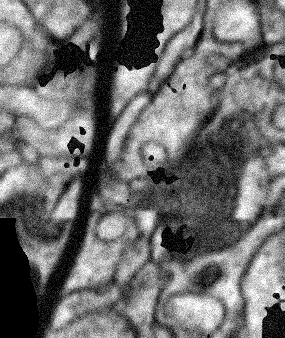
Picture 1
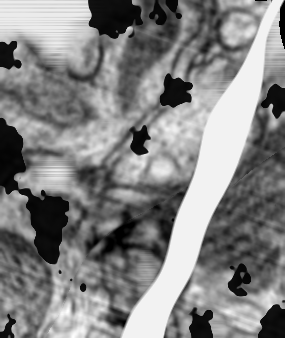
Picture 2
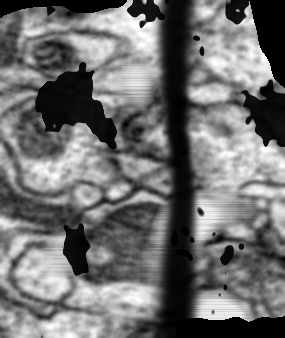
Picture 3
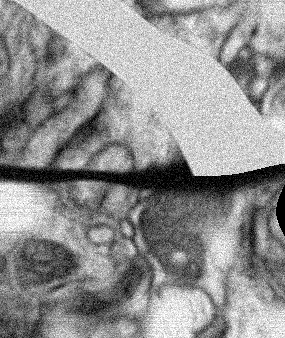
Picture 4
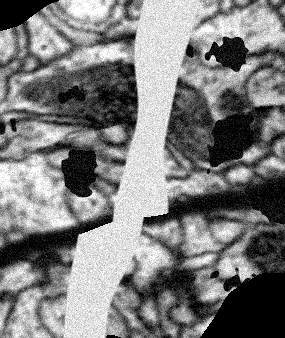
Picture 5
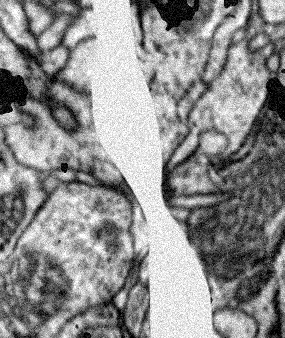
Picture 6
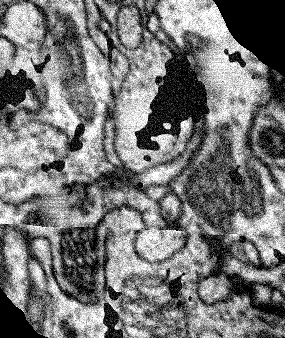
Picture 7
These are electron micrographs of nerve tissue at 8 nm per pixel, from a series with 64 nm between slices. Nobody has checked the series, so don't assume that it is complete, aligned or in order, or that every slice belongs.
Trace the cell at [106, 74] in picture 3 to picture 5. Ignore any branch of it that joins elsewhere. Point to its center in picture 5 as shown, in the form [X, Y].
[226, 231]

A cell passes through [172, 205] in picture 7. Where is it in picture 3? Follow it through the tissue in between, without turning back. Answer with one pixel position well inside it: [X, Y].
[117, 189]

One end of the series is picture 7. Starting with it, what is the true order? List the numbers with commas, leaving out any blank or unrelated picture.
7, 2, 6, 1, 5, 4, 3

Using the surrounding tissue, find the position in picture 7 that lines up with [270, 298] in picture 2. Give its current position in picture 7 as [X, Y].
[269, 212]

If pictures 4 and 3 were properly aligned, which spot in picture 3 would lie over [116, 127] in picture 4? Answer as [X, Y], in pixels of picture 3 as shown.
[194, 127]

